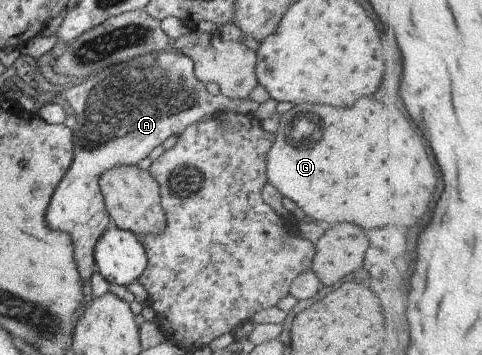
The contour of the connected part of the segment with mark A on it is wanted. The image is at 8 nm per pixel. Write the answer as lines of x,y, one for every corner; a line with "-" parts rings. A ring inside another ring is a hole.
176,49
143,53
141,58
125,61
124,64
103,67
95,76
66,86
62,97
73,109
76,117
76,125
72,129
73,158
49,199
45,210
45,224
47,228
63,230
73,236
73,258
81,282
87,282
87,278
95,271
93,247
111,222
98,187
98,178
102,172
119,165
139,164
140,160
165,138
169,138
171,134
180,135
185,127
195,123
201,116
211,117
216,111
253,115
259,105
249,97
230,99
221,94
209,95
205,85
194,75
193,63

